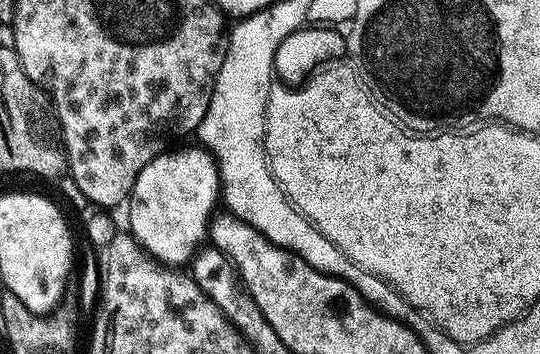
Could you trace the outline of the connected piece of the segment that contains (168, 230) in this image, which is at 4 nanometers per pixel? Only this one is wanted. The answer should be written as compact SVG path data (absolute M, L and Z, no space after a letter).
M201 147L195 149L178 149L175 153L163 151L136 179L134 189L128 198L130 205L129 232L135 241L154 258L155 261L167 267L182 267L192 257L190 248L193 245L201 246L207 240L208 230L212 218L215 216L214 204L219 204L220 186L218 183L218 165L214 158Z

